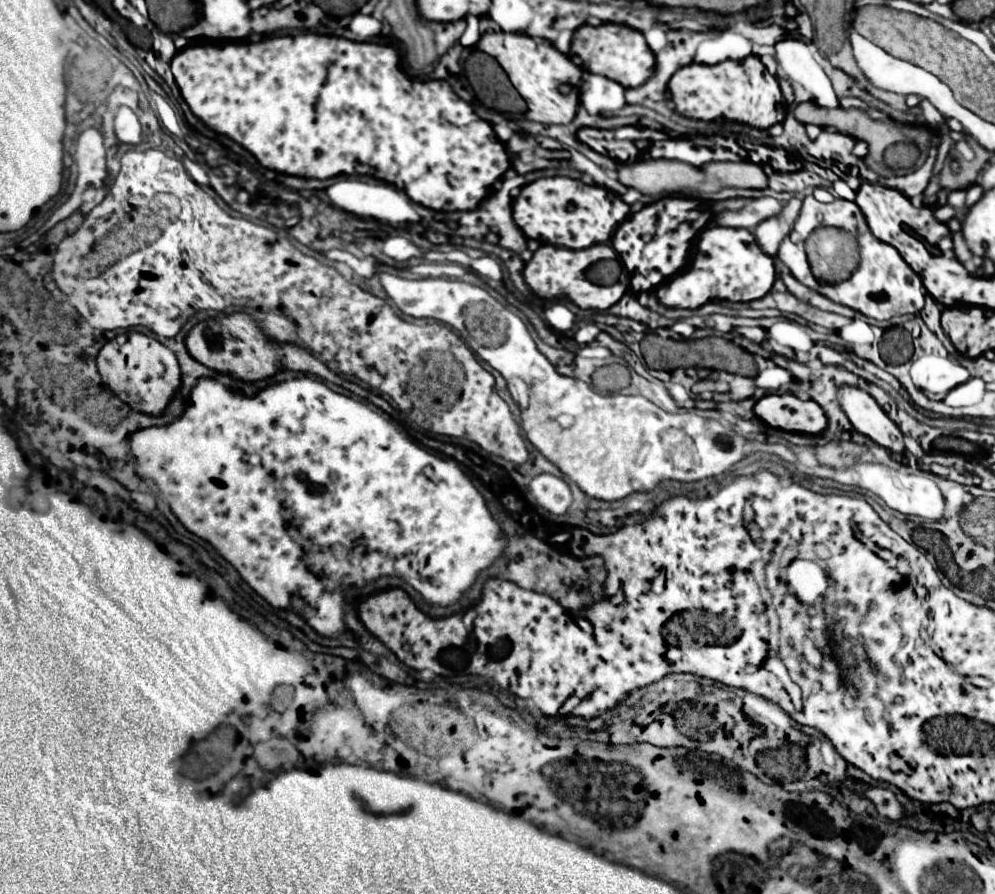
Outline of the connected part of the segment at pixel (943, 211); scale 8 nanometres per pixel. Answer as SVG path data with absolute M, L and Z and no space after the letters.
M945 205L945 207L937 207L935 209L935 219L939 219L941 223L947 223L951 219L963 219L965 215L965 207L951 207L951 205Z

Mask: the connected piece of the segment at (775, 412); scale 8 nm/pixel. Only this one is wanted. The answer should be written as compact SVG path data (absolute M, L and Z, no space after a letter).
M793 393L765 395L757 399L753 411L767 425L791 433L819 435L827 425L825 413L815 401L803 401Z

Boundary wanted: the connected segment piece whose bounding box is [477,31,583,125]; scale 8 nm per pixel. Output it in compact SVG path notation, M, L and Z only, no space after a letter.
M483 33L479 39L477 47L489 55L493 55L499 65L505 69L509 75L513 87L521 93L521 97L527 101L527 119L537 121L537 123L571 123L577 107L579 107L579 95L577 89L573 89L569 95L559 93L561 83L571 83L579 85L581 83L581 73L583 69L575 65L565 53L561 53L555 45L543 41L543 39L533 39L529 35L519 35L519 33Z

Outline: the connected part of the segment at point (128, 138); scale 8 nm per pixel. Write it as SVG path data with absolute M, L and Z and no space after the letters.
M119 107L115 117L115 135L125 145L139 145L141 143L141 123L137 115L129 107Z

